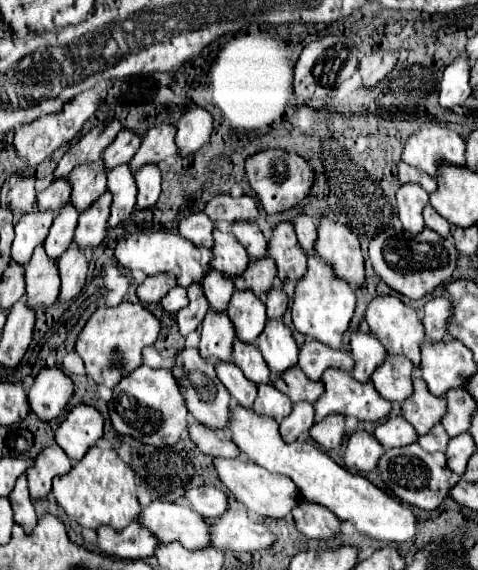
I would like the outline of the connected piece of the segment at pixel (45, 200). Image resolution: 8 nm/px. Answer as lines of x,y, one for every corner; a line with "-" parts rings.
53,178
51,184
37,196
39,208
57,212
63,204
69,202
69,178

